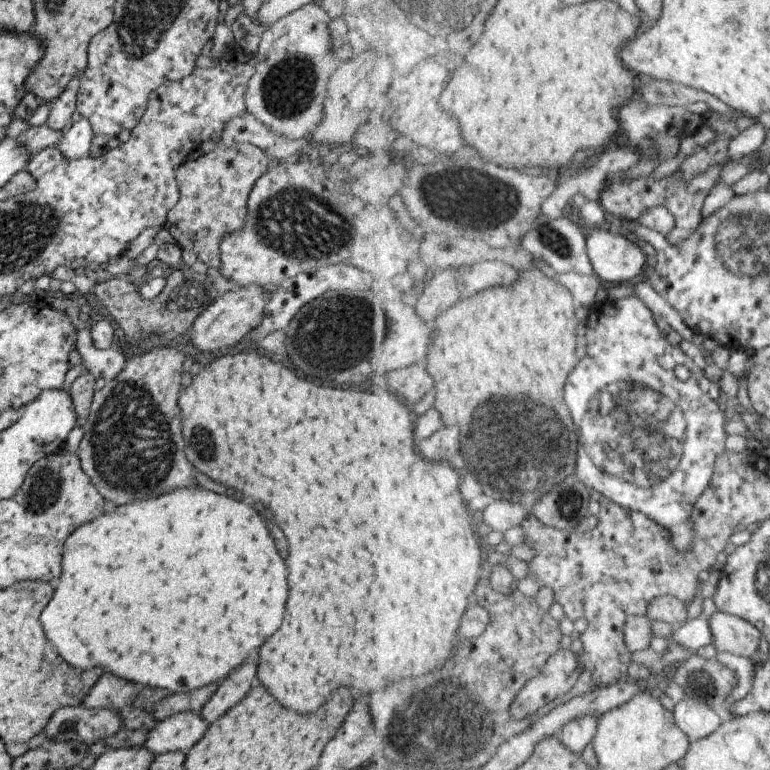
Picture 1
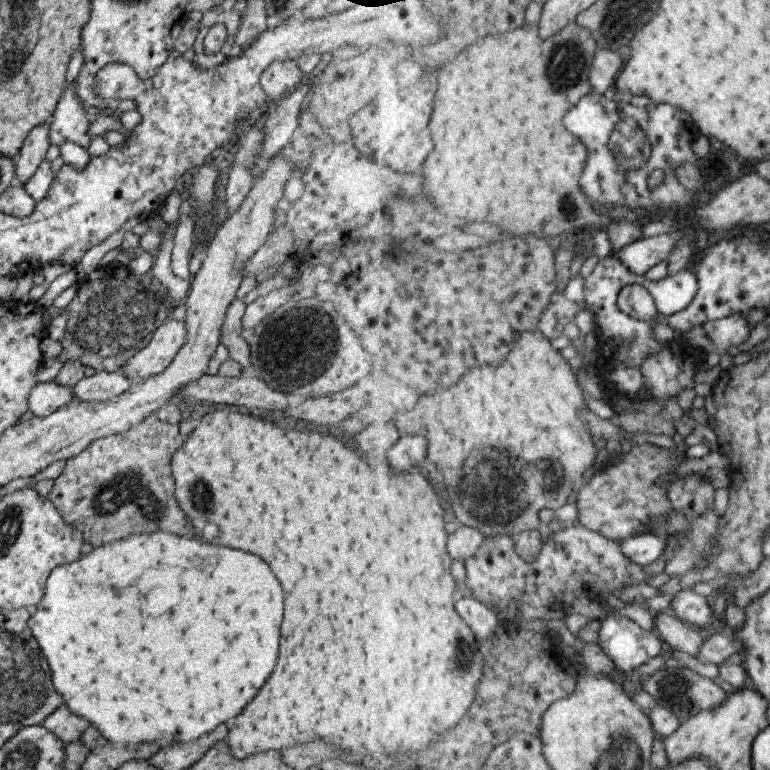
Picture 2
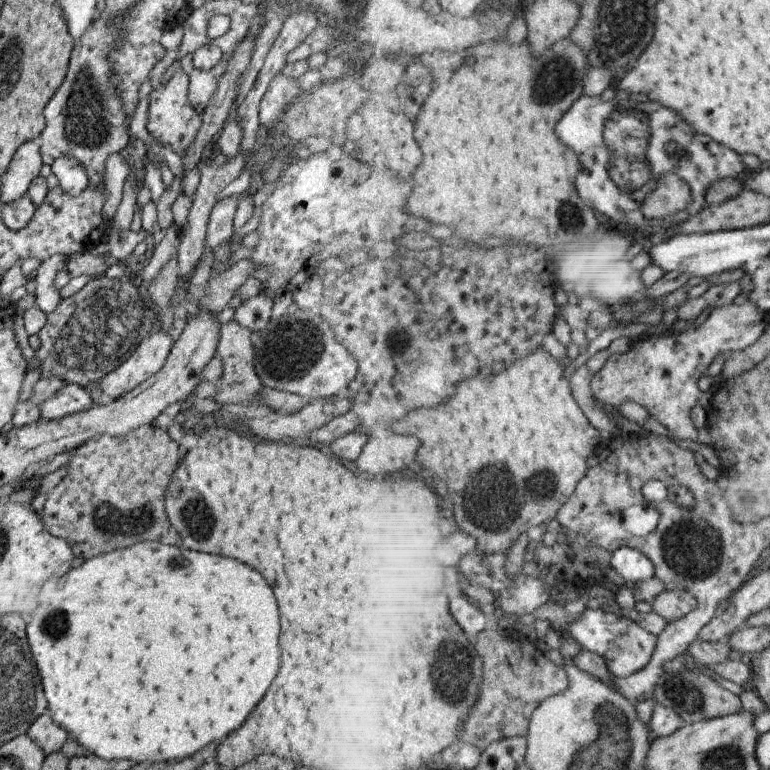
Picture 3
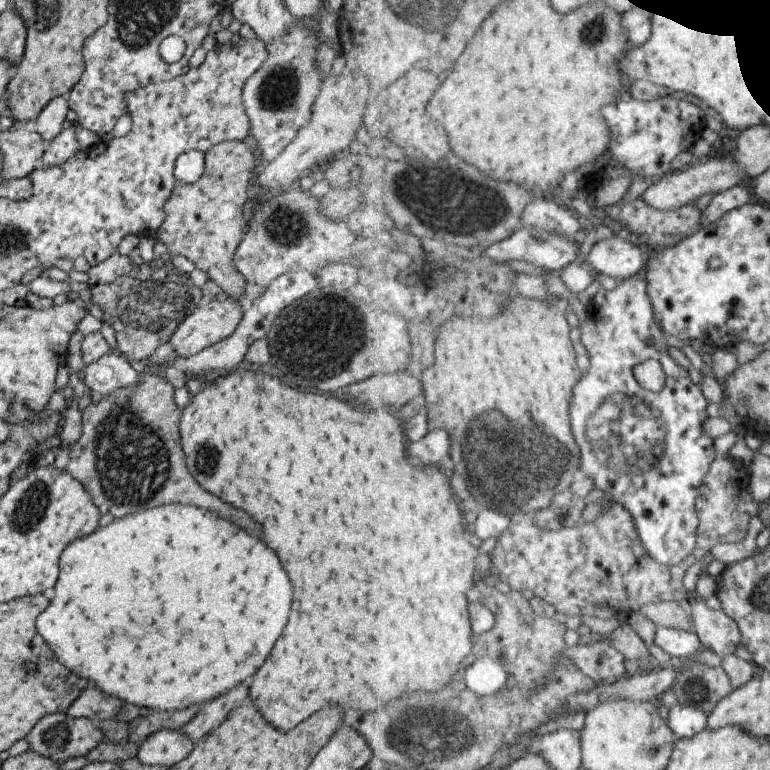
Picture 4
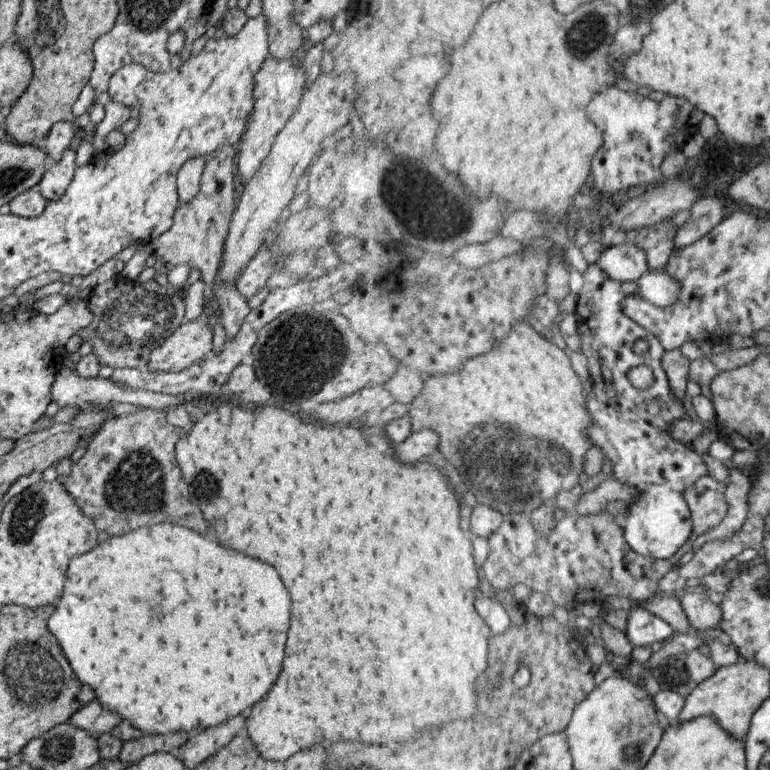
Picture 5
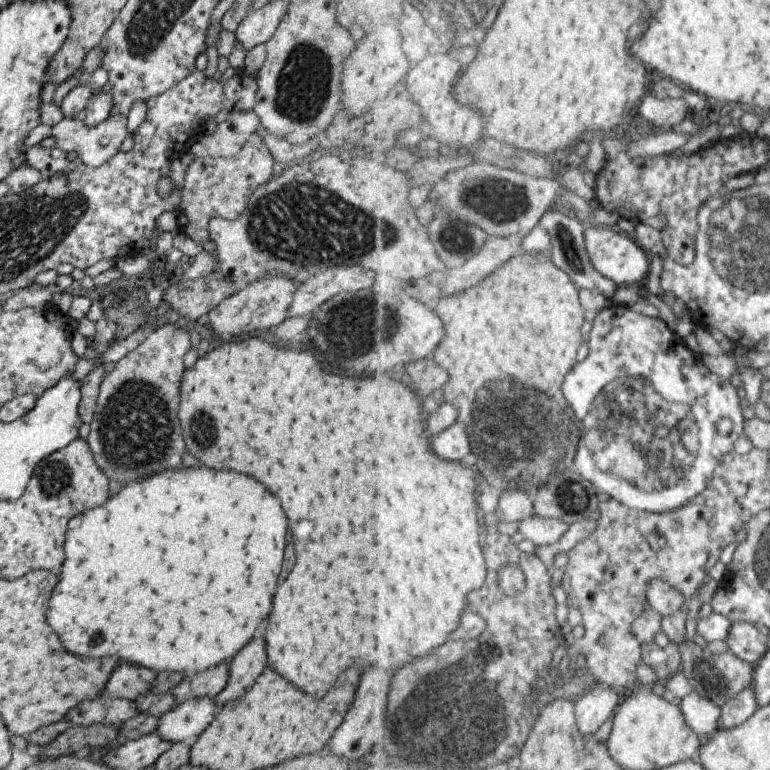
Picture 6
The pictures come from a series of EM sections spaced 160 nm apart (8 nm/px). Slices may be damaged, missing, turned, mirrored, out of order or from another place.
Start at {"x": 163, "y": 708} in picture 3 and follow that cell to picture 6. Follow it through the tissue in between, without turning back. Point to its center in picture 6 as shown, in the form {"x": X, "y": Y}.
{"x": 174, "y": 572}

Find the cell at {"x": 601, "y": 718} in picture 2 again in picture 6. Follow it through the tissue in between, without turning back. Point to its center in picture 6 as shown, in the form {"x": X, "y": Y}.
{"x": 648, "y": 734}

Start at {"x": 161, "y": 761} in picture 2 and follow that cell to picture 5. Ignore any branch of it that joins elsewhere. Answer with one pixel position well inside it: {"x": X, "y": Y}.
{"x": 192, "y": 753}

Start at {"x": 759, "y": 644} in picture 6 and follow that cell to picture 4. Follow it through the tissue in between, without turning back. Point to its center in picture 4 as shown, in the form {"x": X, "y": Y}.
{"x": 719, "y": 632}

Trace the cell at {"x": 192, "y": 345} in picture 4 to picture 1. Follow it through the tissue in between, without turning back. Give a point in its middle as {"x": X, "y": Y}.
{"x": 231, "y": 315}

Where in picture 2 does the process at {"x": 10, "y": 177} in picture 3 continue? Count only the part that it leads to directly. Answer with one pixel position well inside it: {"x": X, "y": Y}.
{"x": 33, "y": 148}

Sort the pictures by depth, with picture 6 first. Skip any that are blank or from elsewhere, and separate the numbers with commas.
6, 1, 4, 5, 2, 3

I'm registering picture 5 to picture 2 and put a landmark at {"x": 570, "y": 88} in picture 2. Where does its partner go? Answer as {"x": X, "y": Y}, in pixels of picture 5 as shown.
{"x": 576, "y": 76}

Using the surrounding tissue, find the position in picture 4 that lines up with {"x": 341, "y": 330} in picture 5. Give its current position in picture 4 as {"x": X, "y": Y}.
{"x": 350, "y": 315}

